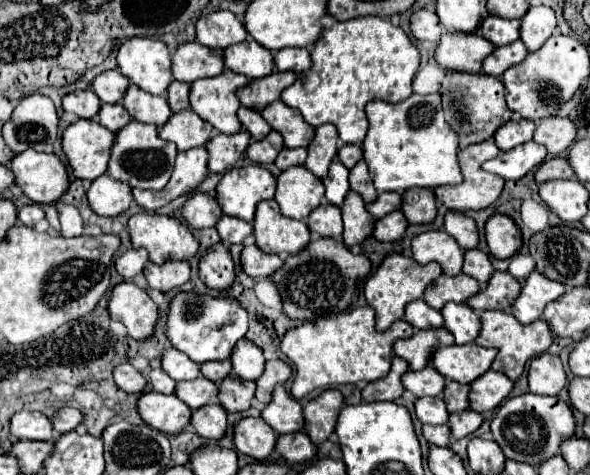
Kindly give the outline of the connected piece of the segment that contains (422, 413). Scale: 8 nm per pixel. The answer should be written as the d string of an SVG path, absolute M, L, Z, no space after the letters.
M421 397L415 401L415 413L421 423L445 425L449 421L449 411L441 397Z

